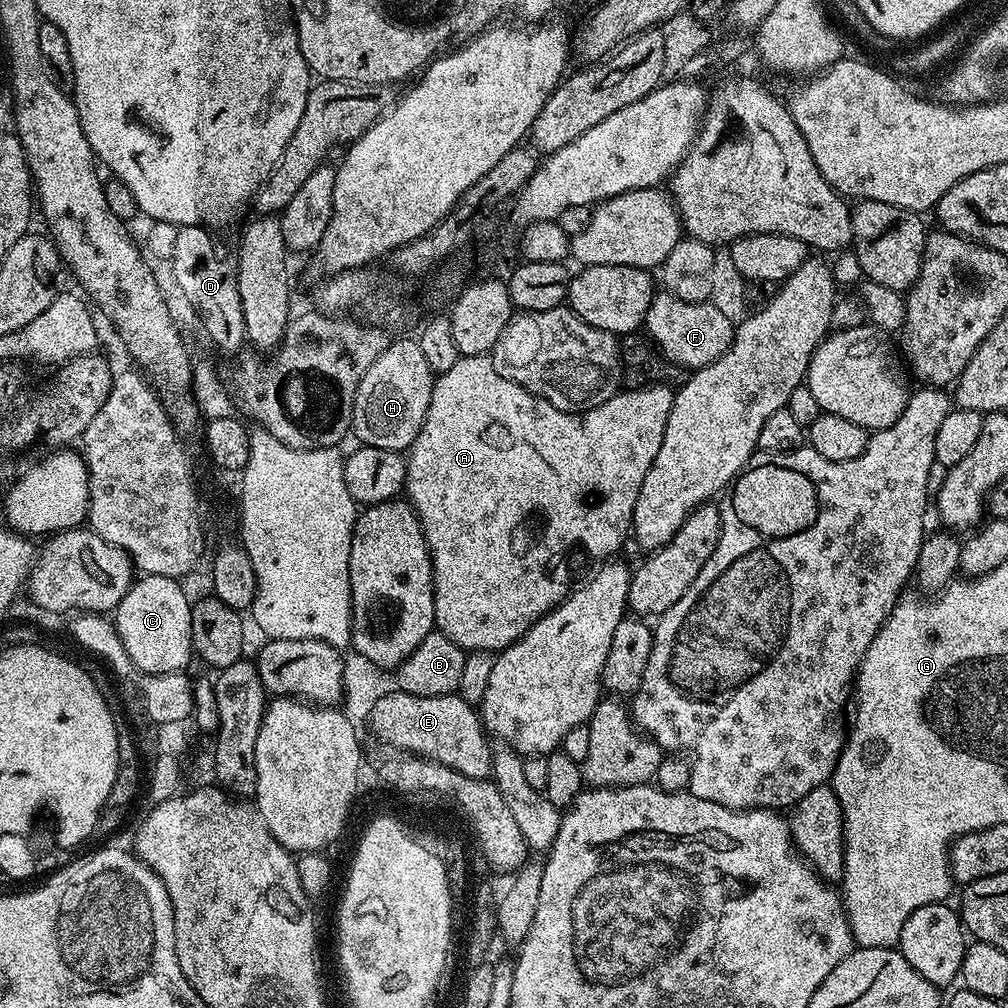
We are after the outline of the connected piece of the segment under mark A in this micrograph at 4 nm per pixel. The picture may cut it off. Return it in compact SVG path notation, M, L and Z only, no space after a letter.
M488 354L461 356L458 362L454 362L454 366L450 366L450 370L439 373L432 386L430 410L426 410L422 430L406 452L408 469L404 479L407 499L416 510L432 555L435 631L446 634L446 638L464 649L465 653L499 654L515 640L523 638L547 612L551 612L564 601L573 583L568 556L615 557L612 555L623 546L624 539L629 539L632 531L634 502L638 502L638 490L642 490L642 481L646 478L650 466L654 466L654 458L658 458L658 446L662 446L662 438L666 434L666 422L670 418L673 395L673 389L662 384L636 386L631 390L617 392L606 402L602 402L602 406L594 406L585 412L563 412L541 396L518 386L518 382L502 378L502 374L494 370L494 362Z

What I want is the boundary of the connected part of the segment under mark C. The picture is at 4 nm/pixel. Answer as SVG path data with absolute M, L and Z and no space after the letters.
M146 575L133 579L130 590L124 595L122 602L118 602L114 613L114 623L118 630L118 638L122 638L122 646L126 646L126 654L137 673L157 676L167 672L182 672L189 667L187 664L194 660L192 605L193 601L182 592L179 580Z

